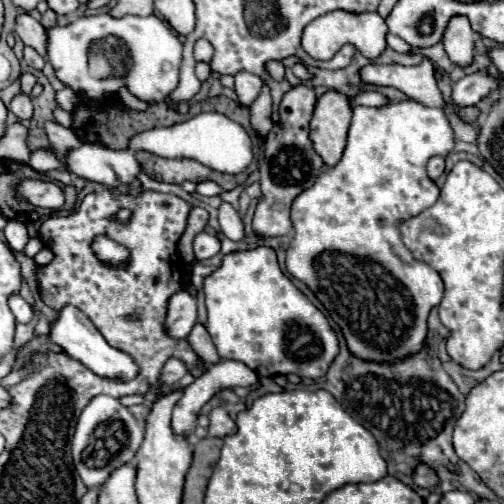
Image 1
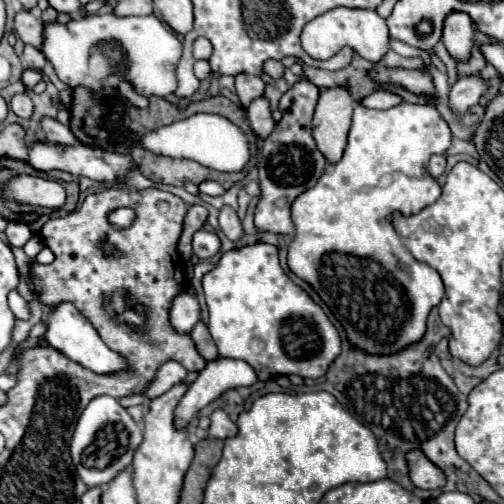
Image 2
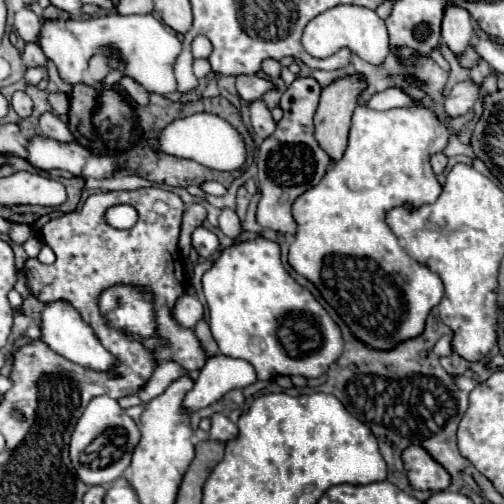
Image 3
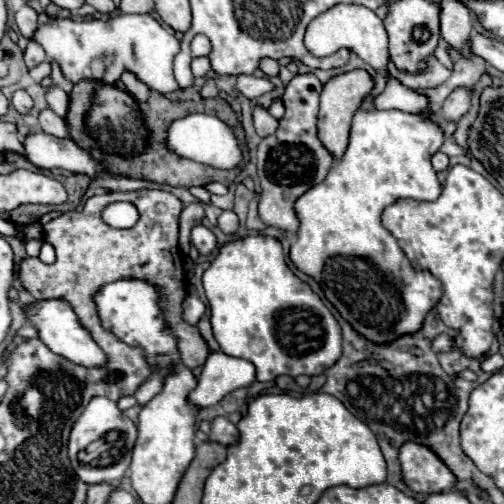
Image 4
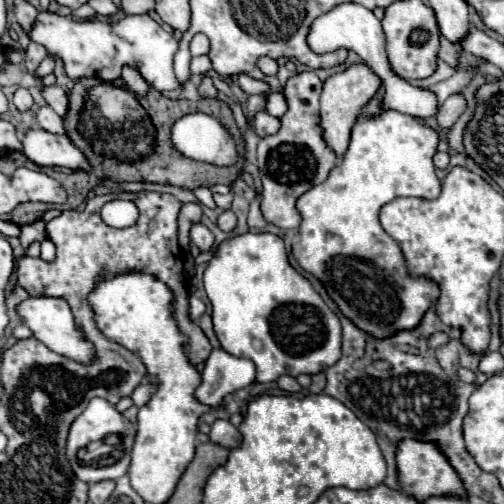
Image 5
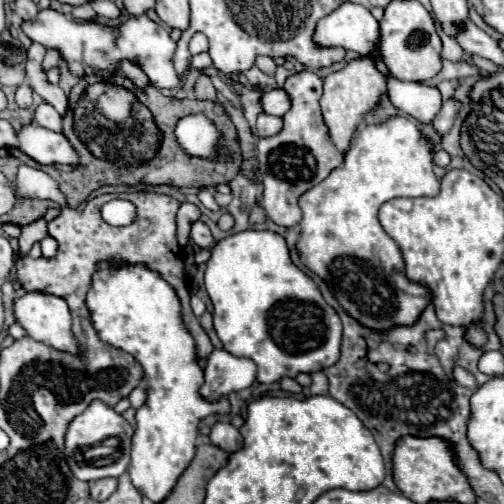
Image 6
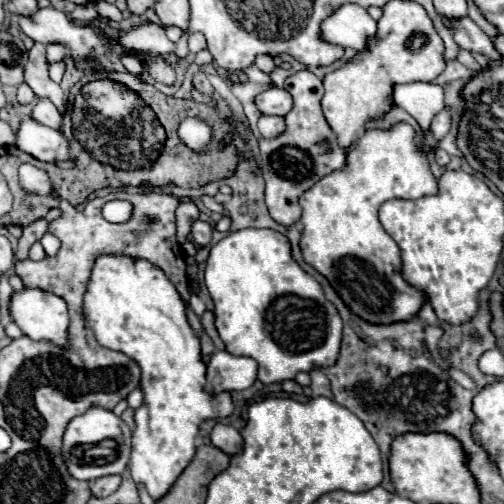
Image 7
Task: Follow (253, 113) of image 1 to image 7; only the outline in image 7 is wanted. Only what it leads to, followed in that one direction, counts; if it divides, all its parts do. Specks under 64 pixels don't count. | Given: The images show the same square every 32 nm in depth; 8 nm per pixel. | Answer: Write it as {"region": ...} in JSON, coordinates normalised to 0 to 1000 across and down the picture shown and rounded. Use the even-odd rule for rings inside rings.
{"region":[[[516,230],[512,254],[516,254],[520,274],[548,274],[548,270],[563,266],[567,238],[560,230]]]}

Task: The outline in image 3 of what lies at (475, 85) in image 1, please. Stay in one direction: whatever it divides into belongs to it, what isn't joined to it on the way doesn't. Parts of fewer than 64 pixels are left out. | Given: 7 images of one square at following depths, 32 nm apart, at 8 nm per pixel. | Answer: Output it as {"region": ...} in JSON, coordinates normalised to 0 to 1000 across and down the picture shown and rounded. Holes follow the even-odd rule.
{"region":[[[929,163],[905,167],[905,171],[897,175],[897,183],[889,187],[885,202],[881,202],[881,218],[885,218],[885,226],[889,226],[893,234],[921,230],[921,226],[937,214],[944,190],[948,190],[948,171],[929,167]]]}

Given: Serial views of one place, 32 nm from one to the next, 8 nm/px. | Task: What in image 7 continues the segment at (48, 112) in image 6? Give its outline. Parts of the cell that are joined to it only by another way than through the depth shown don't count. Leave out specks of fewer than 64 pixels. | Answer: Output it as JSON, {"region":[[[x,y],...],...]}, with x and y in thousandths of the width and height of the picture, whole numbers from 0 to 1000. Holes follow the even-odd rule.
{"region":[[[95,194],[75,198],[75,206],[63,218],[63,234],[99,250],[99,254],[119,254],[119,246],[123,246],[123,230],[119,230],[115,214]]]}

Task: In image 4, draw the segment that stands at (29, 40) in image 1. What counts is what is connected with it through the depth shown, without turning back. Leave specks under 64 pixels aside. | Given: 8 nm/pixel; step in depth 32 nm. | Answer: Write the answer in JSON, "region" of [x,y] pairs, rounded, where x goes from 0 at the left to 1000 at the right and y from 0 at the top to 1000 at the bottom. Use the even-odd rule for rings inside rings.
{"region":[[[48,8],[36,24],[32,24],[32,48],[40,56],[40,63],[52,71],[52,75],[63,75],[67,60],[71,60],[71,48],[75,48],[75,28],[71,20],[60,12],[60,8]]]}

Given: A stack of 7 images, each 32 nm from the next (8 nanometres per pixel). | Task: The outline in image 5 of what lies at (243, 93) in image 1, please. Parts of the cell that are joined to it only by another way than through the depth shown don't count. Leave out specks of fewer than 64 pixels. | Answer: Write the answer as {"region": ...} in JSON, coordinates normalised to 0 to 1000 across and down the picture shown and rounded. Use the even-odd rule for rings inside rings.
{"region":[[[476,147],[476,151],[472,151],[472,167],[476,167],[476,175],[480,175],[488,187],[524,187],[524,183],[532,183],[532,167],[528,167],[528,163],[500,159],[500,155],[492,155],[488,147]]]}

